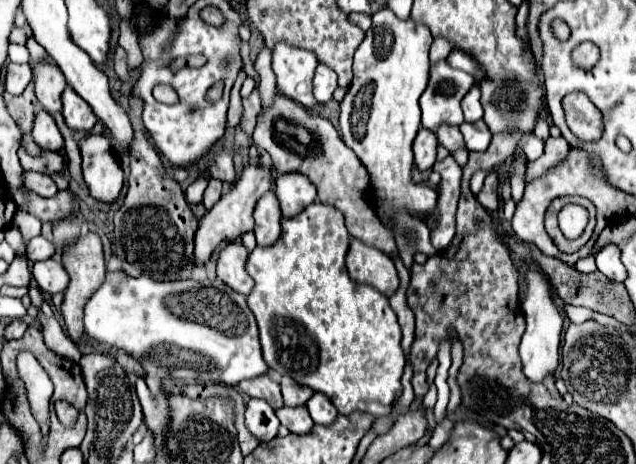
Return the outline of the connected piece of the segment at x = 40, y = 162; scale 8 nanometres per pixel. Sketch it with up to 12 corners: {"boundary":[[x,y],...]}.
{"boundary":[[18,150],[22,168],[28,172],[64,172],[60,152],[30,156]]}

